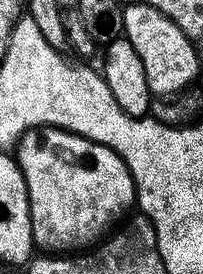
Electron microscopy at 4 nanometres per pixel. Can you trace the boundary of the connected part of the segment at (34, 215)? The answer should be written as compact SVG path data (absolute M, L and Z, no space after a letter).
M48 127L32 130L20 139L16 159L29 190L33 245L43 253L72 254L97 245L105 229L121 223L125 219L124 214L137 203L136 185L129 166L112 149L81 134Z

